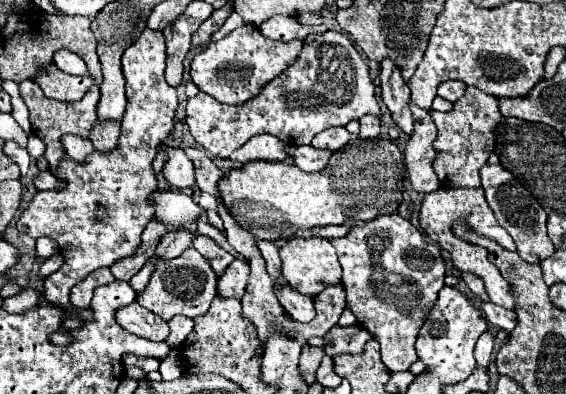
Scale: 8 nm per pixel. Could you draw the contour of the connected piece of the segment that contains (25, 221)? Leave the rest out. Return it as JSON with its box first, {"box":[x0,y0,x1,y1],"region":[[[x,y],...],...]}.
{"box":[16,29,178,329],"region":[[[144,29],[122,55],[128,105],[122,119],[118,147],[110,153],[94,151],[82,165],[70,157],[62,159],[56,177],[68,183],[66,189],[38,191],[16,221],[20,233],[28,233],[34,239],[42,235],[52,237],[66,257],[66,265],[44,281],[44,297],[68,313],[64,323],[66,329],[82,325],[80,317],[70,309],[70,287],[82,281],[90,271],[112,267],[114,261],[132,255],[144,227],[152,219],[152,207],[146,203],[158,185],[152,171],[152,159],[158,143],[162,143],[174,127],[178,105],[176,89],[164,81],[164,61],[166,45],[162,31]]]}

